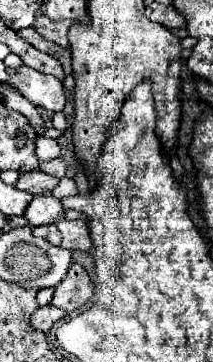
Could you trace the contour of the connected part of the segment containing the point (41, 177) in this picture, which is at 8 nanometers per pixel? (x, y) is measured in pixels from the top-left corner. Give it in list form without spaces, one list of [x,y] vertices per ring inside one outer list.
[[[28,171],[20,175],[16,181],[16,189],[32,193],[32,195],[50,195],[56,185],[58,185],[58,179],[42,171]]]

